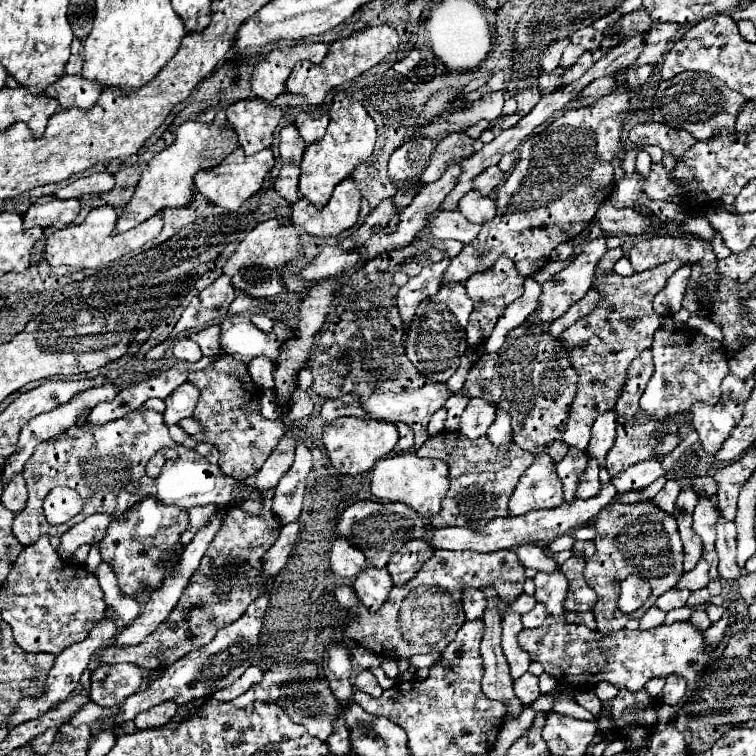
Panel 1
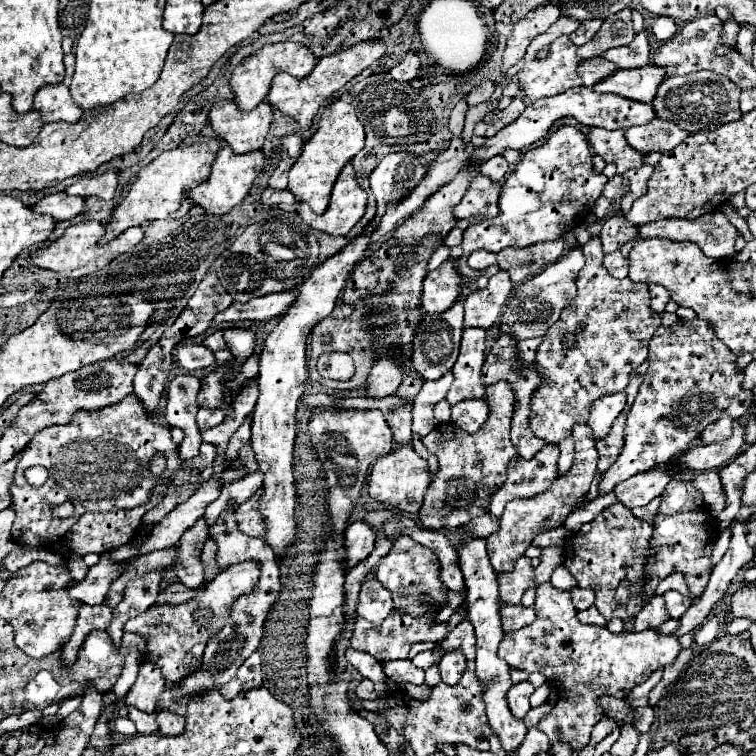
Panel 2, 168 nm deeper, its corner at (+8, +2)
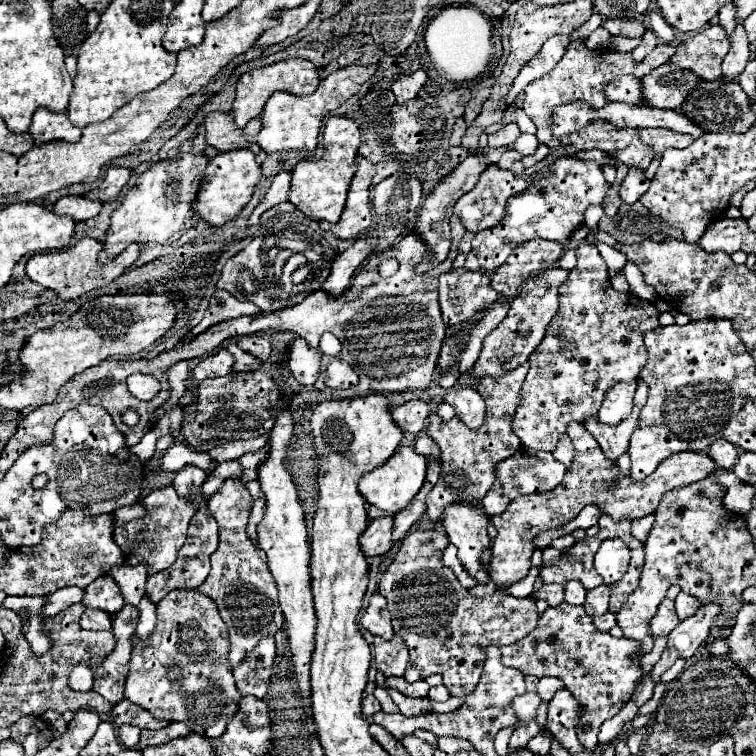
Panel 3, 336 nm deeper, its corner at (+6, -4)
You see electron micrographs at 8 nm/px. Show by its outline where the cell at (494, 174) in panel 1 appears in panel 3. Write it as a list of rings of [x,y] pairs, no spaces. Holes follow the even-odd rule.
[[[507,149],[503,155],[501,155],[501,161],[497,163],[497,167],[501,169],[509,169],[513,173],[521,173],[523,171],[523,163],[521,163],[523,155],[515,149]]]

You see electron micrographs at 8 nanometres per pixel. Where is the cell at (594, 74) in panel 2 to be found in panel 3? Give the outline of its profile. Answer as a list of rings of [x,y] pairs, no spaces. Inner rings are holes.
[[[621,75],[615,81],[611,81],[605,87],[605,93],[611,101],[625,101],[625,103],[633,103],[633,105],[645,103],[641,81],[637,77],[631,77],[631,75]]]

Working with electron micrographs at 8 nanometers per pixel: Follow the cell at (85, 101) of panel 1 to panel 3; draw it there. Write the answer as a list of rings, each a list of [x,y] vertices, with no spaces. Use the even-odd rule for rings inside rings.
[[[45,107],[35,111],[29,133],[35,139],[35,145],[43,145],[47,141],[77,143],[81,139],[81,129],[73,127],[65,113],[53,113]]]

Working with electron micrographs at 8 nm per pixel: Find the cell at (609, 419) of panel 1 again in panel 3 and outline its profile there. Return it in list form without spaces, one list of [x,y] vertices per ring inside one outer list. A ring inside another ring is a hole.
[[[637,381],[615,383],[615,387],[611,387],[611,391],[607,391],[597,417],[603,423],[621,423],[623,419],[627,419],[627,415],[631,413],[631,407],[633,407],[635,389],[637,389]]]

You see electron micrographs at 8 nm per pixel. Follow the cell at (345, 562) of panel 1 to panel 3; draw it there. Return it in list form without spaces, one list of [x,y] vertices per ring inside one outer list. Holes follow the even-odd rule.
[[[391,515],[373,519],[361,537],[363,553],[367,557],[377,557],[377,555],[389,553],[393,547],[391,535],[393,535],[393,517]]]

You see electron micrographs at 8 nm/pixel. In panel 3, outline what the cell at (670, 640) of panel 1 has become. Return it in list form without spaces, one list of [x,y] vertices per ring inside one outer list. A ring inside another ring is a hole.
[[[563,603],[563,607],[549,607],[527,637],[513,645],[505,645],[501,649],[501,659],[503,665],[521,669],[525,675],[561,677],[567,689],[585,707],[577,725],[579,739],[587,751],[595,751],[599,745],[599,727],[619,713],[643,677],[639,657],[635,657],[637,647],[637,641],[615,639],[609,633],[597,631],[583,607]]]

